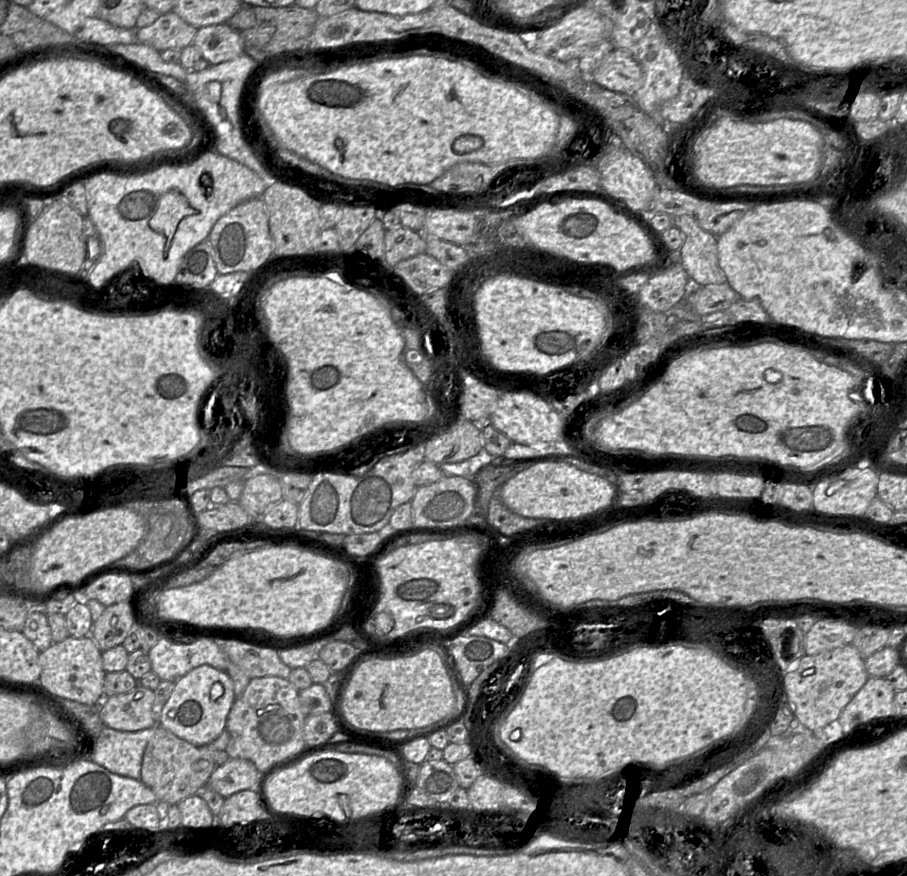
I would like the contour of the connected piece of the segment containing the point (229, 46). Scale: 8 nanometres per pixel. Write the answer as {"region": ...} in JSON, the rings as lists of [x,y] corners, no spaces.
{"region":[[[228,23],[198,28],[192,44],[211,65],[235,59],[244,53],[243,38]]]}

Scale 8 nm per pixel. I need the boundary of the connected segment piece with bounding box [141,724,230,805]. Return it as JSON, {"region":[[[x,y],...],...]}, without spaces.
{"region":[[[156,724],[156,733],[147,743],[143,754],[141,781],[154,792],[158,801],[177,804],[206,785],[216,768],[217,754],[226,750],[229,740],[230,734],[225,728],[211,743],[195,746]]]}

